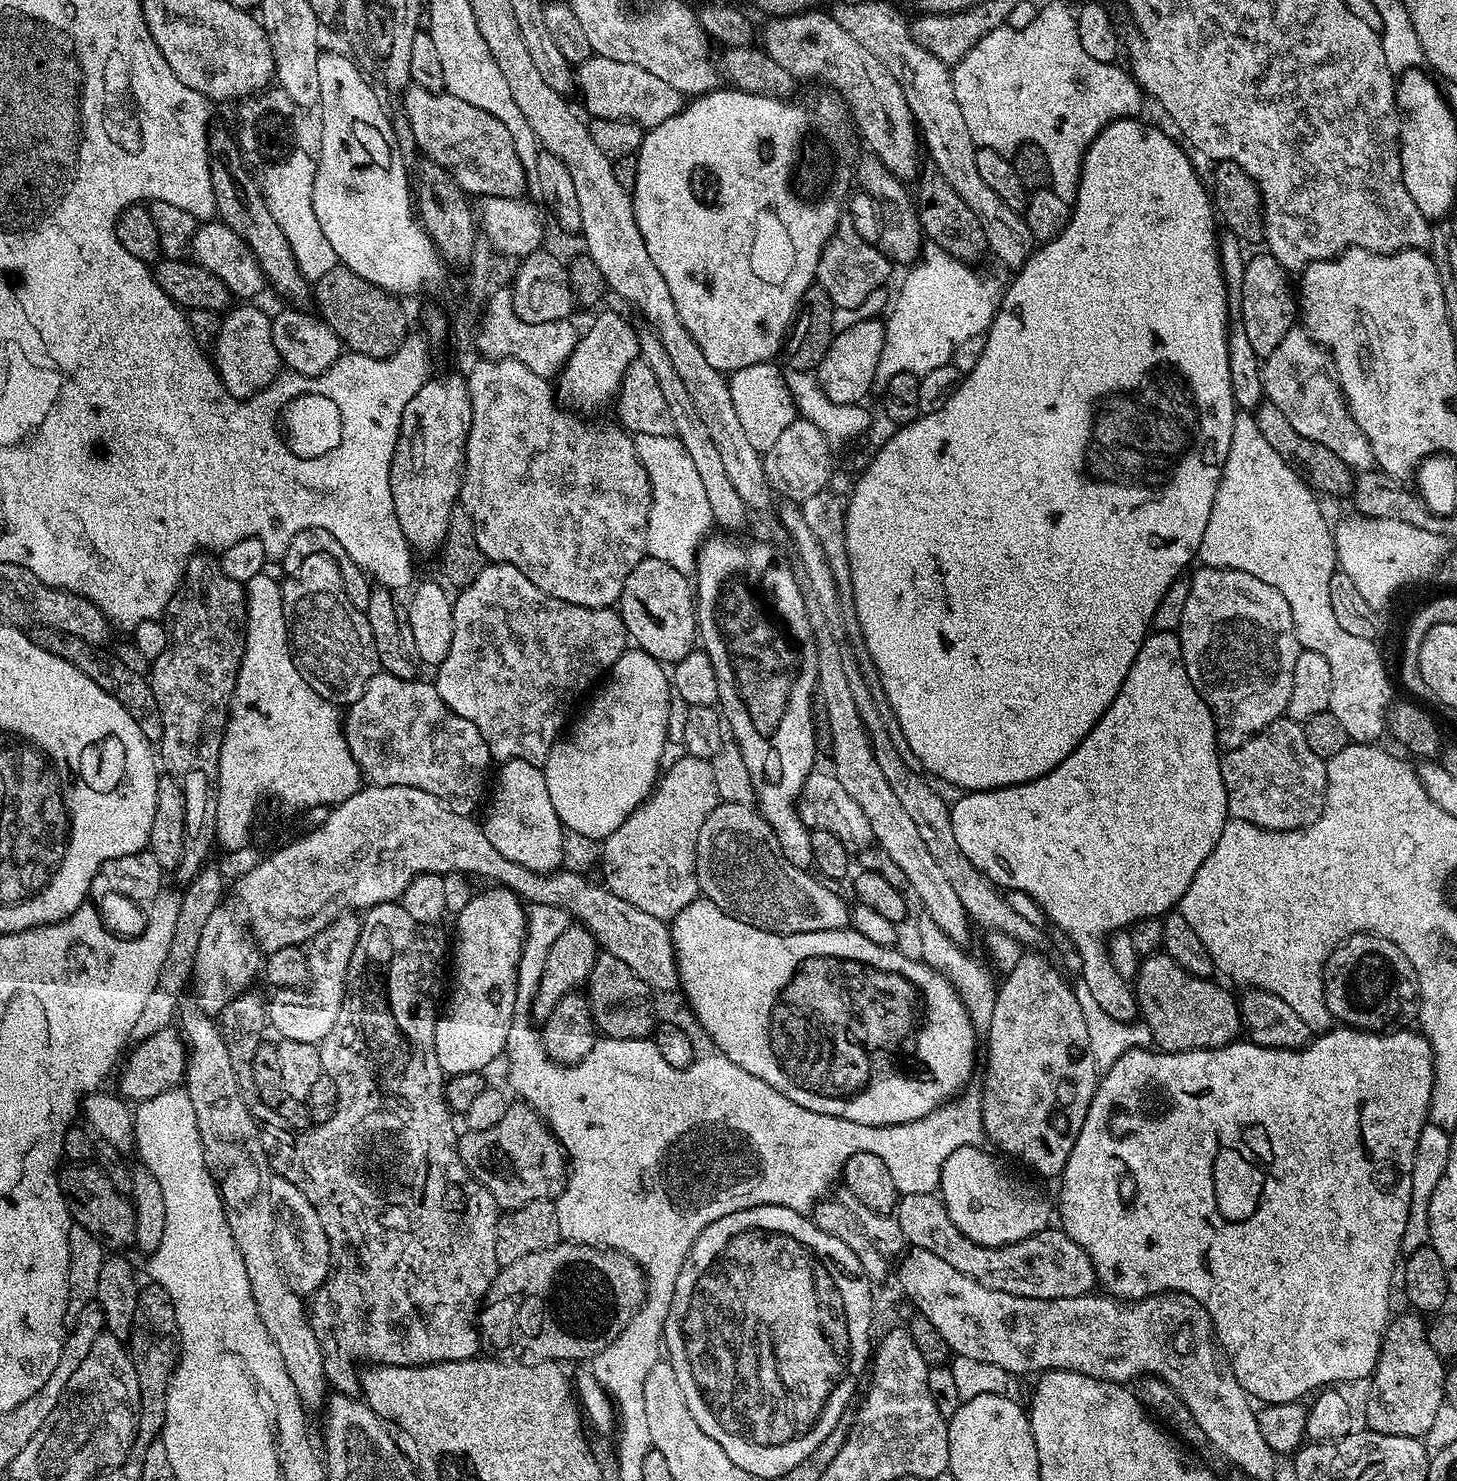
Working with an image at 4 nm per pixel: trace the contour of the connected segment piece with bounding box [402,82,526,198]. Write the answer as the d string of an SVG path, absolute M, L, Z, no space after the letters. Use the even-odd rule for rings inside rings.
M409 83L403 89L403 116L408 119L416 147L427 159L442 166L464 193L476 198L525 195L526 181L522 162L515 153L511 130L486 110L456 98L448 91L424 89Z

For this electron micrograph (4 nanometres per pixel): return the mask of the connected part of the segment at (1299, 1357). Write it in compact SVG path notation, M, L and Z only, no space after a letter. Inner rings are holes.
M1333 1026L1333 1027L1331 1027L1331 1028L1329 1028L1329 1029L1328 1029L1328 1031L1327 1031L1327 1032L1321 1032L1321 1033L1319 1033L1319 1035L1317 1035L1317 1036L1316 1036L1316 1037L1315 1037L1315 1038L1312 1038L1312 1039L1309 1039L1309 1041L1308 1041L1308 1043L1307 1043L1307 1044L1305 1044L1305 1045L1304 1045L1304 1047L1303 1047L1303 1048L1267 1048L1267 1047L1266 1047L1266 1046L1258 1046L1258 1045L1257 1045L1257 1044L1253 1044L1253 1043L1251 1043L1251 1042L1243 1042L1243 1043L1244 1043L1244 1044L1240 1044L1240 1043L1241 1043L1241 1042L1233 1042L1233 1043L1230 1043L1230 1044L1223 1044L1223 1045L1222 1045L1222 1046L1221 1046L1221 1048L1193 1048L1193 1049L1192 1049L1192 1051L1190 1051L1190 1052L1162 1052L1162 1051L1159 1051L1159 1050L1153 1050L1153 1049L1152 1049L1152 1048L1151 1048L1151 1047L1148 1047L1148 1046L1147 1046L1147 1047L1145 1047L1145 1048L1138 1048L1138 1047L1136 1047L1136 1048L1134 1048L1134 1049L1131 1049L1131 1050L1129 1050L1129 1052L1128 1052L1128 1053L1124 1053L1124 1054L1122 1054L1122 1056L1121 1056L1121 1057L1120 1057L1120 1058L1118 1058L1118 1060L1117 1060L1117 1061L1116 1061L1116 1062L1114 1062L1114 1064L1113 1064L1113 1065L1111 1065L1111 1066L1110 1066L1110 1067L1109 1067L1109 1068L1107 1068L1107 1069L1106 1069L1106 1071L1105 1071L1105 1072L1104 1072L1104 1073L1103 1073L1103 1075L1101 1075L1101 1076L1100 1076L1100 1077L1099 1077L1099 1080L1098 1080L1098 1083L1097 1083L1097 1086L1096 1086L1096 1093L1095 1093L1095 1094L1094 1094L1094 1095L1093 1095L1093 1096L1092 1096L1092 1101L1091 1101L1091 1102L1090 1102L1090 1106L1089 1106L1089 1107L1088 1107L1088 1113L1087 1113L1087 1114L1086 1114L1086 1122L1082 1122L1082 1130L1078 1130L1078 1138L1077 1138L1077 1139L1076 1139L1076 1141L1075 1141L1075 1142L1074 1142L1074 1150L1070 1150L1070 1158L1069 1158L1069 1159L1068 1159L1068 1161L1067 1161L1067 1162L1066 1162L1066 1166L1065 1166L1065 1167L1064 1167L1064 1171L1063 1171L1063 1172L1061 1172L1061 1173L1060 1173L1060 1175L1059 1175L1059 1177L1058 1177L1058 1183L1060 1183L1060 1221L1058 1221L1058 1224L1059 1224L1059 1227L1060 1227L1060 1228L1061 1228L1061 1229L1062 1229L1062 1231L1064 1231L1064 1233L1066 1233L1066 1234L1067 1234L1067 1236L1068 1236L1068 1237L1069 1237L1069 1238L1071 1238L1071 1239L1072 1239L1072 1240L1073 1240L1073 1241L1074 1241L1074 1242L1078 1242L1078 1246L1082 1246L1082 1250L1086 1250L1086 1254L1087 1254L1087 1255L1088 1255L1088 1257L1089 1257L1089 1258L1090 1258L1090 1262L1091 1262L1091 1263L1092 1263L1092 1265L1093 1265L1093 1266L1094 1266L1094 1270L1095 1270L1095 1271L1096 1271L1096 1278L1097 1278L1097 1281L1098 1281L1098 1284L1099 1284L1099 1287L1100 1287L1100 1288L1101 1288L1101 1289L1103 1289L1103 1291L1104 1291L1104 1292L1105 1292L1105 1293L1107 1293L1107 1295L1110 1295L1110 1296L1114 1296L1114 1297L1116 1297L1116 1299L1117 1299L1117 1300L1126 1300L1126 1301L1130 1301L1130 1300L1141 1300L1141 1299L1142 1299L1142 1298L1146 1298L1146 1297L1147 1297L1147 1296L1156 1296L1156 1295L1157 1295L1157 1294L1159 1294L1159 1293L1160 1293L1160 1292L1185 1292L1185 1293L1186 1293L1186 1294L1190 1294L1190 1295L1191 1295L1191 1296L1193 1296L1193 1297L1194 1297L1194 1298L1198 1298L1198 1302L1202 1302L1202 1306L1206 1306L1206 1310L1207 1310L1207 1311L1208 1311L1208 1313L1209 1313L1209 1314L1210 1314L1210 1318L1211 1318L1211 1319L1212 1319L1212 1327L1213 1327L1213 1328L1215 1328L1215 1330L1216 1330L1216 1339L1217 1339L1217 1341L1218 1341L1218 1343L1219 1343L1219 1345L1220 1345L1220 1347L1221 1347L1221 1348L1223 1348L1223 1349L1224 1349L1224 1354L1225 1354L1225 1356L1227 1356L1227 1358L1228 1358L1228 1362L1229 1362L1229 1364L1231 1364L1231 1366L1232 1366L1232 1369L1233 1369L1233 1370L1234 1370L1234 1374L1235 1374L1235 1375L1236 1375L1236 1377L1237 1377L1237 1378L1238 1378L1238 1382L1239 1382L1239 1383L1240 1383L1240 1384L1241 1384L1241 1385L1242 1385L1242 1386L1243 1386L1243 1388L1244 1388L1244 1389L1245 1389L1245 1390L1247 1390L1247 1391L1248 1391L1248 1395L1249 1395L1249 1397L1251 1397L1251 1399L1252 1399L1252 1400L1253 1400L1253 1401L1256 1401L1256 1402L1259 1402L1259 1400L1261 1400L1261 1401L1260 1401L1260 1402L1259 1402L1259 1403L1260 1403L1260 1404L1261 1404L1261 1405L1264 1405L1264 1406L1267 1406L1267 1405L1270 1405L1270 1404L1295 1404L1295 1403L1297 1403L1297 1402L1300 1402L1300 1401L1303 1401L1303 1400L1304 1400L1304 1399L1305 1399L1305 1398L1304 1398L1304 1397L1303 1397L1303 1396L1304 1396L1304 1395L1306 1395L1306 1396L1305 1396L1305 1397L1307 1397L1307 1396L1308 1396L1308 1395L1309 1395L1309 1394L1312 1394L1312 1393L1315 1393L1315 1392L1316 1392L1316 1391L1317 1391L1317 1390L1320 1390L1320 1389L1323 1389L1323 1388L1324 1388L1324 1387L1325 1387L1325 1386L1336 1386L1336 1385L1339 1385L1339 1383L1338 1383L1338 1382L1339 1382L1339 1380L1364 1380L1364 1381L1367 1381L1367 1380L1368 1380L1368 1379L1369 1379L1369 1377L1371 1377L1371 1375L1372 1375L1372 1373L1373 1373L1373 1372L1375 1372L1375 1370L1376 1370L1376 1363L1377 1363L1377 1362L1378 1362L1378 1358L1379 1358L1379 1357L1380 1357L1380 1347L1381 1347L1381 1346L1382 1346L1382 1338L1383 1338L1383 1337L1384 1337L1384 1332L1385 1332L1385 1331L1386 1331L1386 1330L1387 1330L1387 1328L1388 1328L1388 1321L1389 1321L1389 1319L1390 1319L1390 1313L1391 1313L1391 1312L1392 1312L1392 1311L1393 1311L1393 1309L1392 1309L1392 1310L1391 1310L1391 1308L1392 1308L1392 1275L1394 1275L1394 1274L1395 1274L1395 1272L1396 1272L1396 1275L1397 1275L1397 1272L1398 1272L1398 1261L1399 1261L1399 1260L1400 1260L1400 1259L1401 1259L1401 1256L1402 1256L1402 1253L1401 1253L1401 1251L1400 1251L1400 1243L1401 1243L1401 1242L1402 1242L1402 1238L1403 1238L1403 1234L1404 1234L1404 1233L1405 1233L1405 1232L1406 1232L1406 1226L1407 1226L1407 1220L1408 1220L1408 1215L1409 1215L1409 1214L1410 1214L1410 1213L1411 1213L1411 1210L1410 1210L1410 1174L1411 1174L1411 1173L1412 1173L1412 1171L1413 1171L1413 1170L1414 1170L1414 1154L1415 1154L1415 1153L1416 1153L1416 1151L1417 1151L1417 1150L1418 1150L1418 1136L1419 1136L1419 1135L1420 1135L1420 1134L1422 1134L1422 1130L1423 1130L1423 1129L1424 1129L1424 1127L1426 1127L1426 1125L1427 1125L1427 1124L1429 1124L1429 1123L1430 1123L1430 1113L1431 1113L1431 1110L1432 1110L1432 1088L1433 1088L1433 1087L1434 1087L1434 1085L1435 1085L1435 1084L1436 1084L1436 1067L1435 1067L1435 1066L1434 1066L1434 1058L1435 1058L1435 1057L1436 1057L1436 1055L1434 1055L1434 1053L1432 1053L1432 1047L1431 1047L1431 1046L1430 1046L1430 1042L1429 1042L1429 1041L1428 1041L1428 1040L1427 1040L1427 1039L1426 1039L1426 1038L1425 1038L1425 1037L1424 1037L1424 1035L1422 1035L1422 1034L1421 1034L1421 1033L1420 1033L1420 1032L1419 1032L1419 1031L1416 1031L1416 1032L1404 1032L1404 1031L1408 1031L1408 1030L1385 1030L1385 1031L1383 1031L1383 1032L1363 1032L1363 1030L1361 1030L1361 1029L1360 1029L1360 1028L1349 1028L1349 1027L1347 1027L1347 1026Z

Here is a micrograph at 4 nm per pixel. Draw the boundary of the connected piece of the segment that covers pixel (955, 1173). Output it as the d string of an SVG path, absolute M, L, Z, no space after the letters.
M959 1147L946 1158L940 1171L938 1192L959 1232L978 1245L999 1248L1049 1227L1050 1206L1045 1196L1020 1178L1008 1183L1001 1162L982 1149Z

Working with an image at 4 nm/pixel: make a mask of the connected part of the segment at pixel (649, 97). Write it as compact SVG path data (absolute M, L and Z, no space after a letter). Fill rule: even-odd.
M595 54L582 61L574 72L574 80L584 99L584 108L589 117L598 120L633 120L647 130L656 128L666 118L678 114L686 98L674 86L662 82L662 78L634 66L630 62L614 62L614 58L602 58Z

